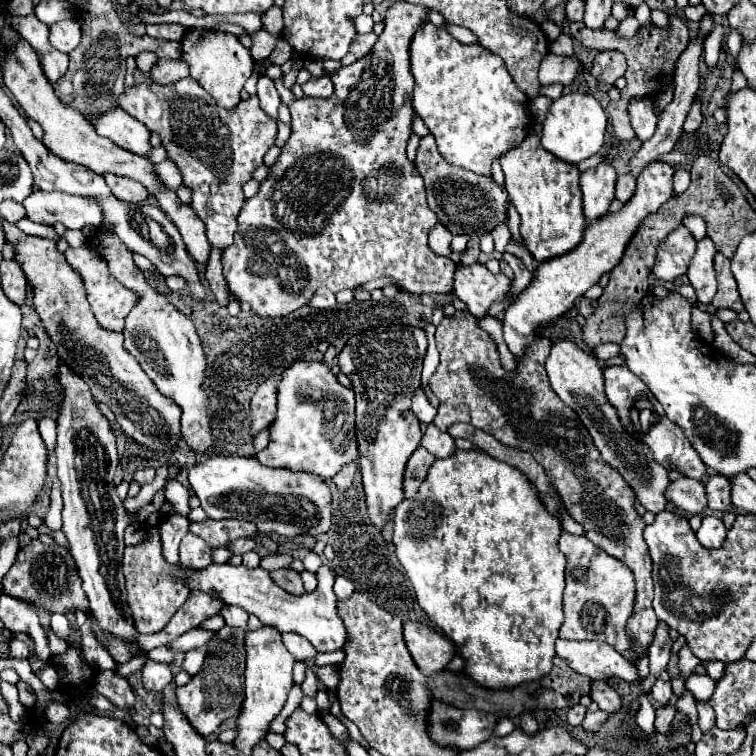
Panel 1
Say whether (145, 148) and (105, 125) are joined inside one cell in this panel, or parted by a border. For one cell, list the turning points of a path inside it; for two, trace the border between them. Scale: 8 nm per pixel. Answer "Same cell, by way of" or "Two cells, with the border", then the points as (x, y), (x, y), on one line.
Same cell, by way of (125, 133)

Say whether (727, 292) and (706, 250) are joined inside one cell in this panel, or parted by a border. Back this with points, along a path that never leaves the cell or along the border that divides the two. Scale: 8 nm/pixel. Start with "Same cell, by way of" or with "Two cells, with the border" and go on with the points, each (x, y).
Two cells, with the border (711, 306), (711, 302), (718, 290), (714, 269), (714, 259), (718, 253)

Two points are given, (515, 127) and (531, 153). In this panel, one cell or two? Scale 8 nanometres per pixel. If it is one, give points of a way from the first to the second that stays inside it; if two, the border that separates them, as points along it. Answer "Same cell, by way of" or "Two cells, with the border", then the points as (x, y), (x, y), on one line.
Two cells, with the border (500, 159), (505, 152), (520, 146), (525, 141), (534, 121)

